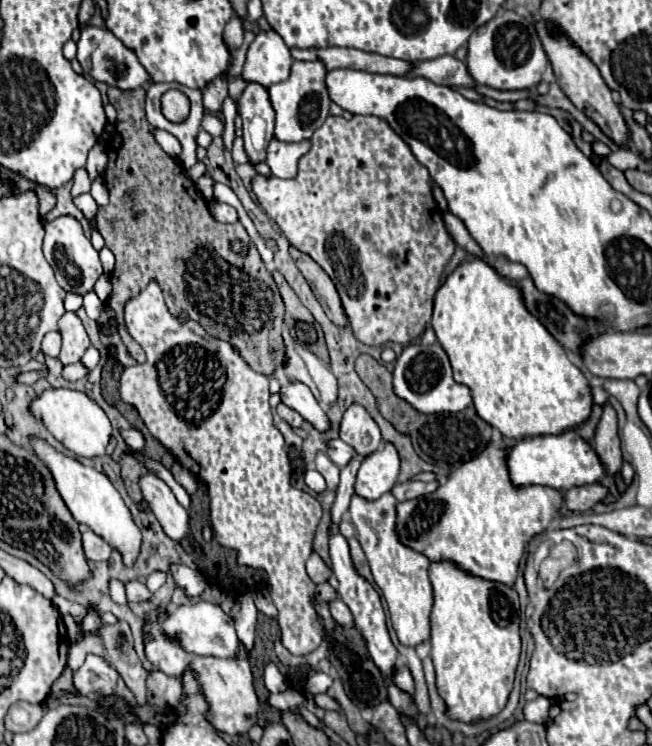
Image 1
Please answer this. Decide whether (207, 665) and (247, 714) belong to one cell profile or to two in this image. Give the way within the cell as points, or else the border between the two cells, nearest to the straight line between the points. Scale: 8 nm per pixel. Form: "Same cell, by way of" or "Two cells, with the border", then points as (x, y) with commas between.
Same cell, by way of (227, 693)

